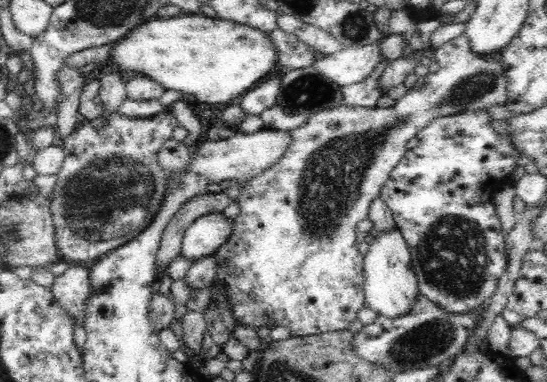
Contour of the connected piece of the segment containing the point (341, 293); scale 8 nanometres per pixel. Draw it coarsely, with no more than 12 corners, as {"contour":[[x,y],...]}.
{"contour":[[463,34],[393,106],[318,110],[242,182],[218,275],[240,325],[337,332],[356,225],[436,117],[505,105]]}

